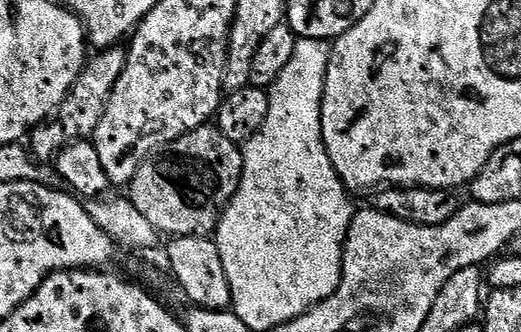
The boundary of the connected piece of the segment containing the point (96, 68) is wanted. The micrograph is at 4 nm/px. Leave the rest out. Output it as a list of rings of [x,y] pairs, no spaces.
[[[117,45],[101,50],[93,59],[91,56],[85,62],[84,70],[68,90],[68,95],[61,101],[55,115],[33,127],[30,132],[30,150],[37,160],[55,160],[58,152],[66,145],[91,140],[92,134],[98,129],[98,121],[102,121],[102,113],[106,113],[106,105],[116,88],[118,77],[122,77],[122,69],[127,60],[127,50]]]

